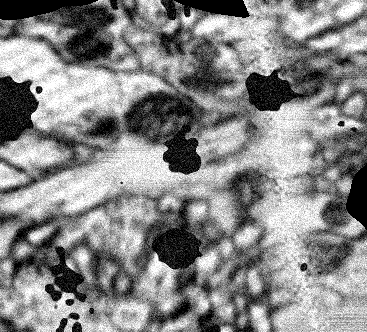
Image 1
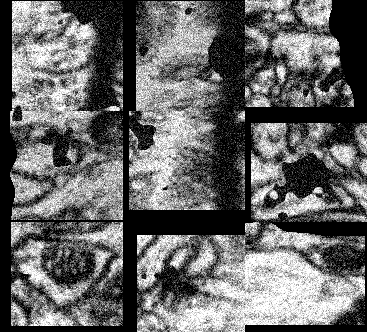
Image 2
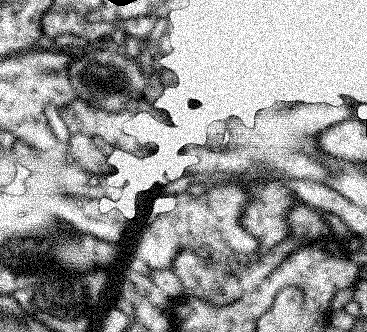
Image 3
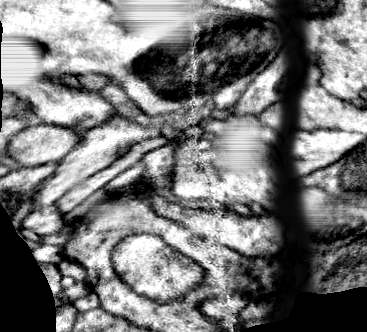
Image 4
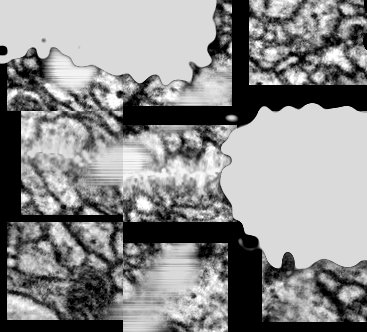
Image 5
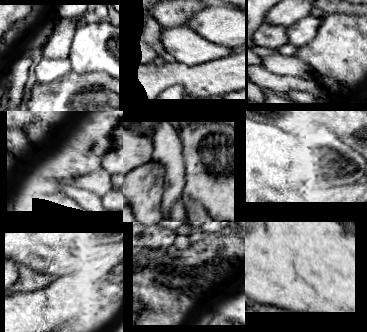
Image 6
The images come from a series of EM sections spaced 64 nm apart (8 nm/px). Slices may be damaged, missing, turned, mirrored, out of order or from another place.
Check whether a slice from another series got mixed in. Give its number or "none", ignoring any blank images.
5

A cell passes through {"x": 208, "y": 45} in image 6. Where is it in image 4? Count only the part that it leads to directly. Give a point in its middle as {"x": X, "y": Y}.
{"x": 36, "y": 146}

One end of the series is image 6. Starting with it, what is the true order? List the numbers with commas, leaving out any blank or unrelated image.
6, 1, 2, 3, 4

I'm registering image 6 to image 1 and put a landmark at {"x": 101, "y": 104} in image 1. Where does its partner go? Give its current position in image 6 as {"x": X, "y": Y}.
{"x": 270, "y": 165}

